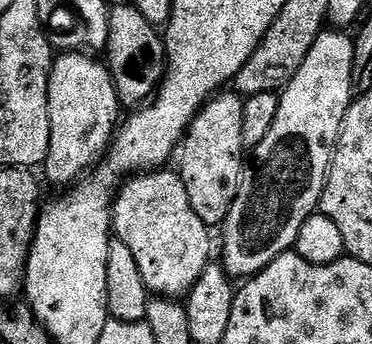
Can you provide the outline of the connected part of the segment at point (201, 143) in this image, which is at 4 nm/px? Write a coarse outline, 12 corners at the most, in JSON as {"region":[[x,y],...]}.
{"region":[[209,98],[188,125],[178,173],[190,208],[223,227],[246,151],[244,98]]}

